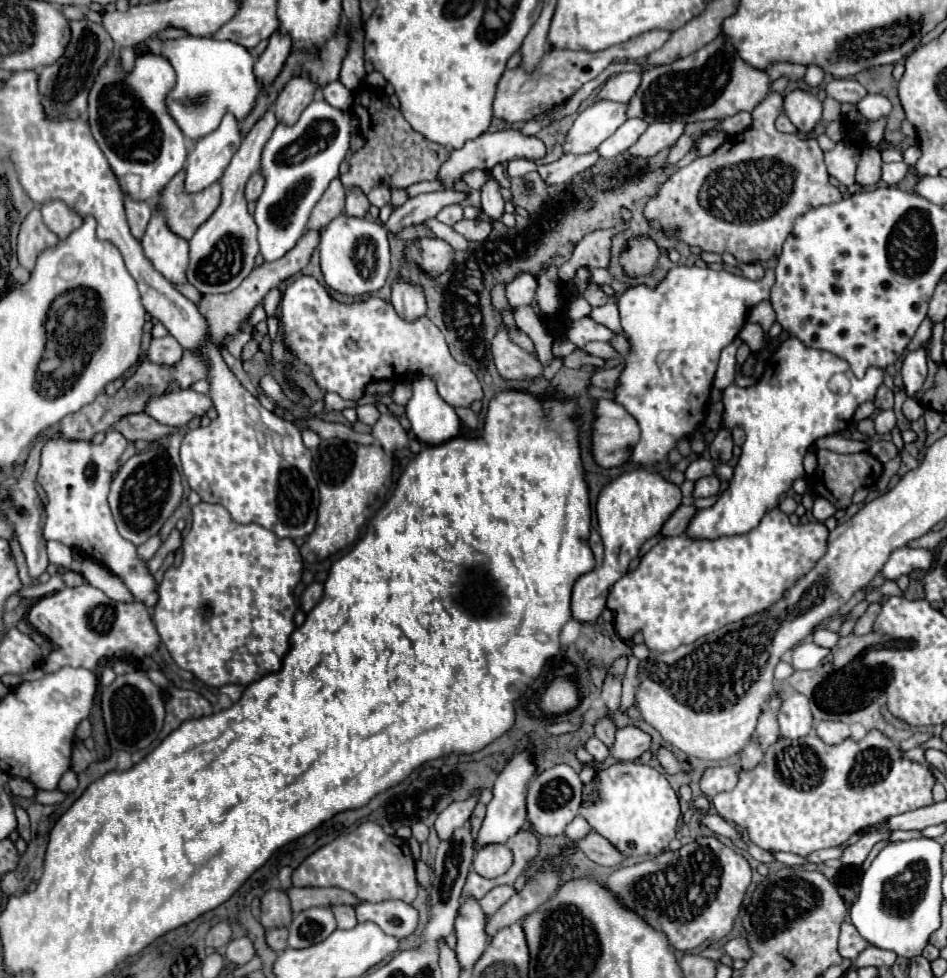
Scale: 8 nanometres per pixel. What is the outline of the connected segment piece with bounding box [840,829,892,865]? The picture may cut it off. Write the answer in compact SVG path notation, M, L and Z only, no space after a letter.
M880 829L880 831L874 831L874 833L868 833L868 835L860 835L860 839L852 845L846 847L844 855L840 857L844 865L862 865L864 859L868 857L868 853L872 851L872 847L878 843L878 841L884 841L892 831L890 829Z

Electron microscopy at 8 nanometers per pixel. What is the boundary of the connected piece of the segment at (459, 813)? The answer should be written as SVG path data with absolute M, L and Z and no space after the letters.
M474 793L474 795L472 795L470 799L466 799L466 801L456 801L456 803L448 805L448 807L438 815L438 819L436 819L436 823L434 823L434 829L436 829L438 837L440 837L440 841L450 839L452 833L454 833L458 827L466 825L466 821L470 819L476 803L478 803L478 793Z

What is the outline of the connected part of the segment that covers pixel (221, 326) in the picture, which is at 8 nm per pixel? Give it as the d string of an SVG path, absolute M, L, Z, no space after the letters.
M306 231L300 241L296 243L294 249L290 249L282 259L278 261L264 261L262 265L254 267L252 273L242 281L242 285L230 293L222 293L222 295L202 295L202 299L198 301L198 311L202 313L202 317L206 319L206 327L208 327L208 337L212 339L212 343L216 343L218 347L226 343L226 337L230 335L236 335L238 331L244 329L244 323L248 321L250 313L254 311L256 305L260 305L266 297L266 293L274 287L278 287L282 281L286 281L288 277L300 273L308 261L310 261L310 255L312 251L318 247L318 241L320 241L320 231Z

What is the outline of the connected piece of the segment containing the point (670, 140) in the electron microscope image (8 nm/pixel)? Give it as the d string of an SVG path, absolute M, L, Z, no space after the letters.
M656 121L652 123L642 135L640 139L630 147L630 155L638 155L638 157L650 157L656 155L660 149L670 147L676 143L676 139L684 133L684 123L680 121Z

